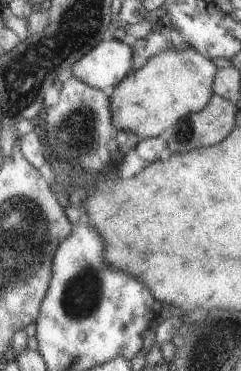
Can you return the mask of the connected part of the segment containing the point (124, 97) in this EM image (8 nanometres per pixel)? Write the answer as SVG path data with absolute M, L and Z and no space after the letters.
M171 49L157 52L137 70L127 73L108 91L111 126L132 132L137 140L159 136L181 117L201 110L212 95L216 66L195 50Z

